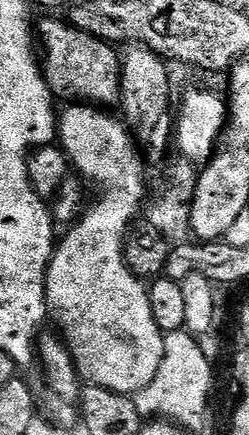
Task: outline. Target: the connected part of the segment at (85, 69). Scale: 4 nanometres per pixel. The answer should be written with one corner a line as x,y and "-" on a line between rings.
65,19
37,21
36,32
40,37
40,48
46,51
44,56
44,75
50,86
50,91
55,97
67,96
70,102
89,102
94,106
117,105
120,100
120,81
122,78
122,66
120,52
113,44
105,44
100,38
92,34
84,34
78,28
73,28

